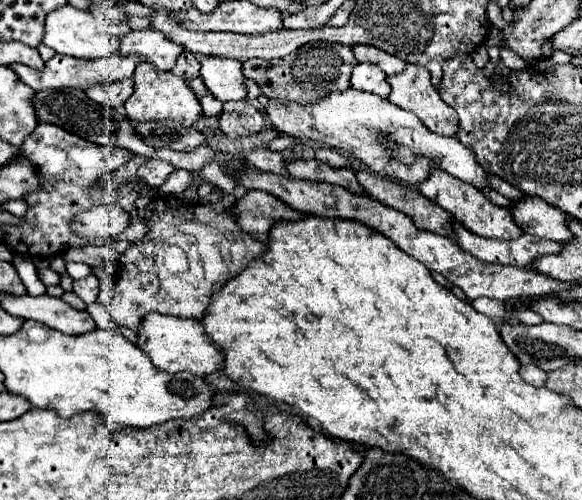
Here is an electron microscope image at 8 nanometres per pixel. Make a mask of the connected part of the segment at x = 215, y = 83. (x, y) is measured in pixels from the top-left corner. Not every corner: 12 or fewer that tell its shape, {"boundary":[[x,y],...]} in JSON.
{"boundary":[[202,60],[200,76],[223,103],[244,100],[240,60]]}

